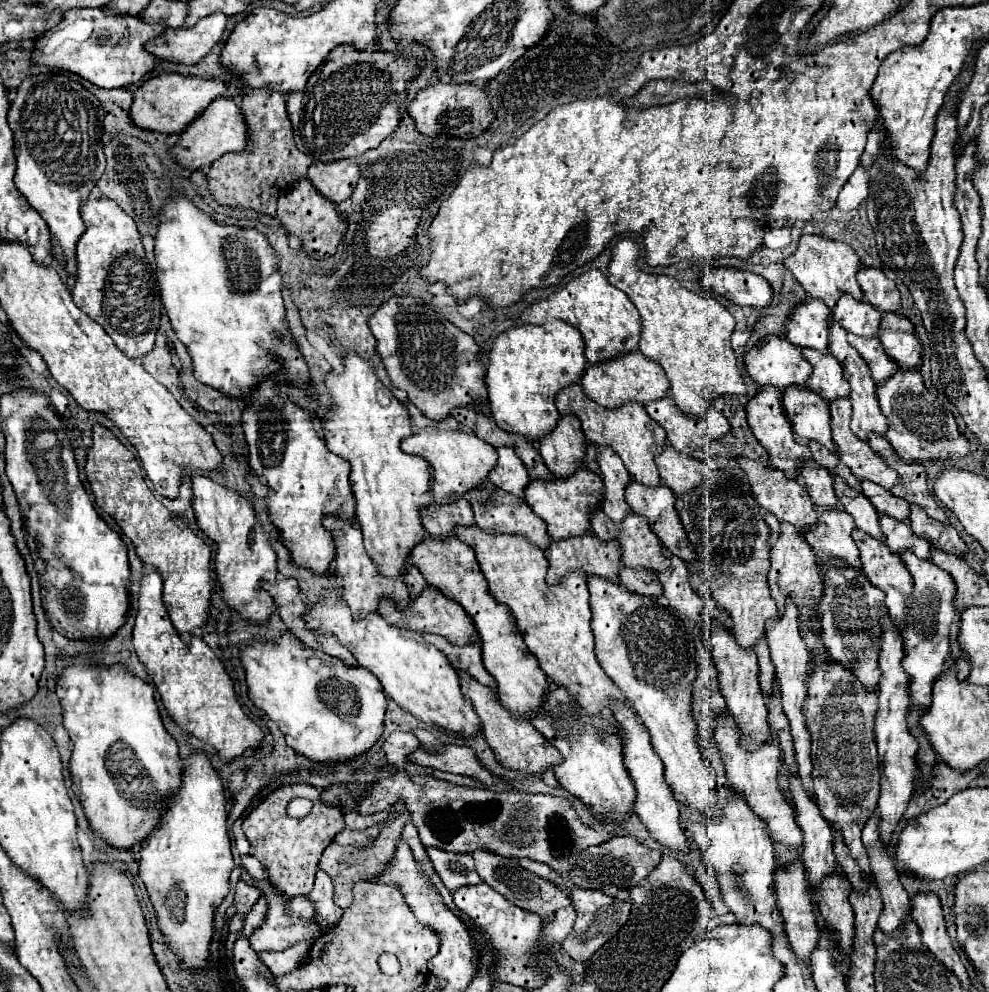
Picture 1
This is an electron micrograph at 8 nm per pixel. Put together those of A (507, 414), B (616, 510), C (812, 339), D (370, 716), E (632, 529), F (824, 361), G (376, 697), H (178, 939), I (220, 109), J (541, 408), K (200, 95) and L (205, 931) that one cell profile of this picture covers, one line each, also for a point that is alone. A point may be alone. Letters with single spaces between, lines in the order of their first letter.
A J
B
C
D G
E
F
H L
I
K

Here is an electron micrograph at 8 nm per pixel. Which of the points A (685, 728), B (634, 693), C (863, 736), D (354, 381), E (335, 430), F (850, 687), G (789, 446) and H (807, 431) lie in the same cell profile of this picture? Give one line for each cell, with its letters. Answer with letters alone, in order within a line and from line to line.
A B
C F
D E
G
H

